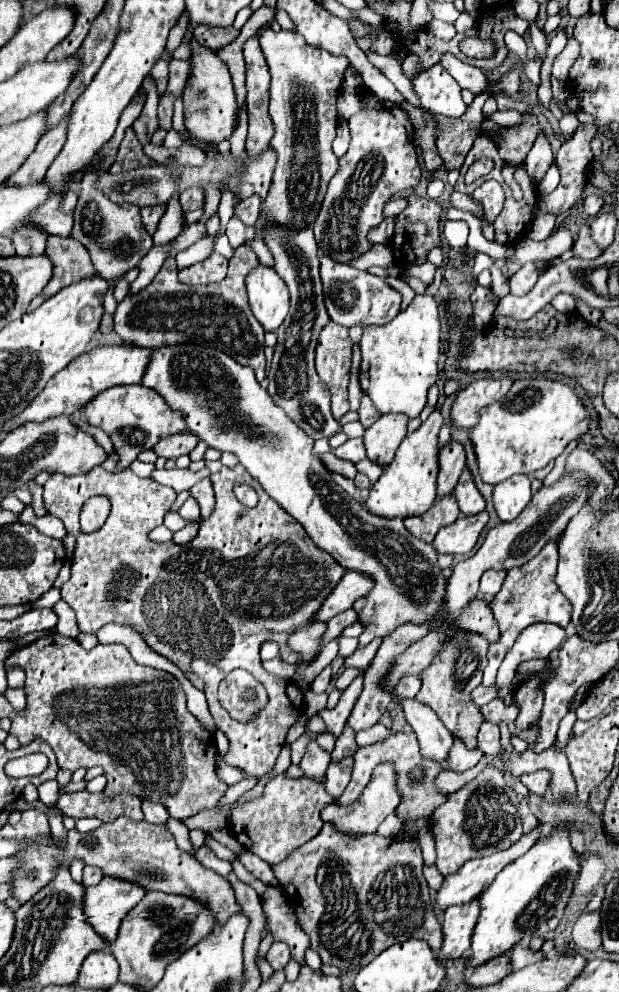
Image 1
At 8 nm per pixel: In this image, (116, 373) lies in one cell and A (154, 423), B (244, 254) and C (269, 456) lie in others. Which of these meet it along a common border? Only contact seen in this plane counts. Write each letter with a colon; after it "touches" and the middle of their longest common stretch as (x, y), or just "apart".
A: touches (106, 389)
B: touches (139, 345)
C: touches (147, 365)

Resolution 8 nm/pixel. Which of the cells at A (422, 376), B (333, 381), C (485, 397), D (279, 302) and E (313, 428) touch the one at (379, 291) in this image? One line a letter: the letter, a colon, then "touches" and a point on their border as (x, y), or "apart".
A: touches (382, 324)
B: touches (339, 324)
C: apart
D: apart
E: touches (323, 290)

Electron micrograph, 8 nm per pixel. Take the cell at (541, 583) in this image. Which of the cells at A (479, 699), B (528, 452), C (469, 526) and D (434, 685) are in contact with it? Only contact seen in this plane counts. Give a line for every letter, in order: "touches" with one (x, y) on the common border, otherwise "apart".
A: touches (487, 686)
B: apart
C: apart
D: touches (485, 664)

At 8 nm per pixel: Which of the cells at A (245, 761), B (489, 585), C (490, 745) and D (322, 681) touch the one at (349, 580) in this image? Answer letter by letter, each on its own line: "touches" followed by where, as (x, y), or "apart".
A: touches (328, 595)
B: apart
C: apart
D: apart

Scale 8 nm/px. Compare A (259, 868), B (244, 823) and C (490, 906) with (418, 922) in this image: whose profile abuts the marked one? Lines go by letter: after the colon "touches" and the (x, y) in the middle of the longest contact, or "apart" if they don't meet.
A: touches (276, 877)
B: touches (300, 846)
C: apart

